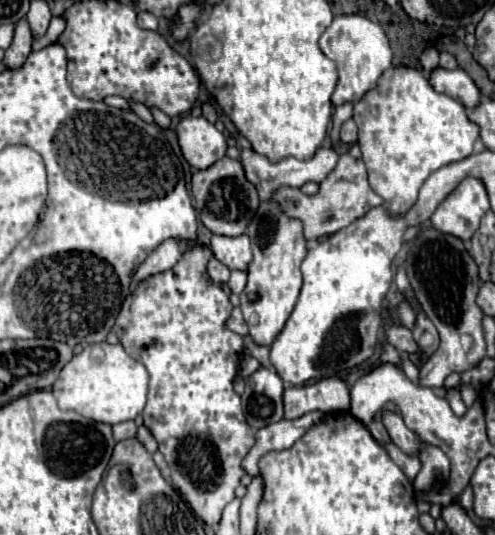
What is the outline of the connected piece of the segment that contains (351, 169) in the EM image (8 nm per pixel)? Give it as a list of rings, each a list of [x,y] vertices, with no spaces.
[[[348,152],[340,156],[338,166],[330,172],[330,176],[320,184],[320,190],[316,194],[304,194],[298,188],[282,186],[272,194],[272,200],[286,212],[290,218],[298,218],[304,224],[304,236],[306,242],[318,242],[322,236],[330,236],[342,228],[346,228],[356,218],[364,216],[370,208],[382,206],[382,198],[368,186],[368,174],[366,166],[360,158],[350,156]]]

